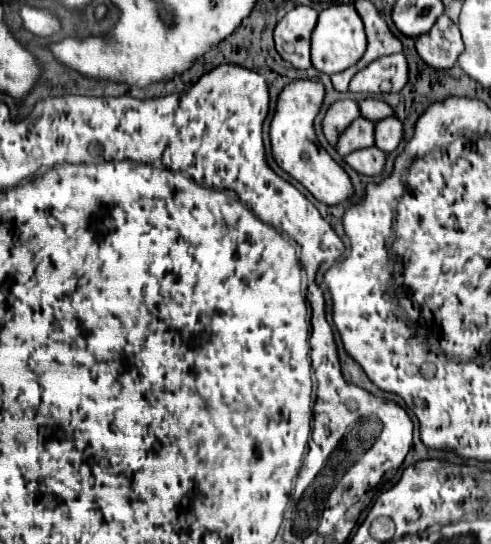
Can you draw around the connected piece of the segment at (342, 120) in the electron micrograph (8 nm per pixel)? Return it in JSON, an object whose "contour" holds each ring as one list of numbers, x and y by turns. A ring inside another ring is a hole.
{"contour":[[354,99,336,101,336,103,328,109,328,113,326,113,324,121,322,121,322,129,324,129,326,139,328,139,332,145,336,145,336,143,338,143,338,137,344,133,344,129,348,129,350,123,352,123,354,119,358,119,358,117,360,117,358,101,354,101]]}

